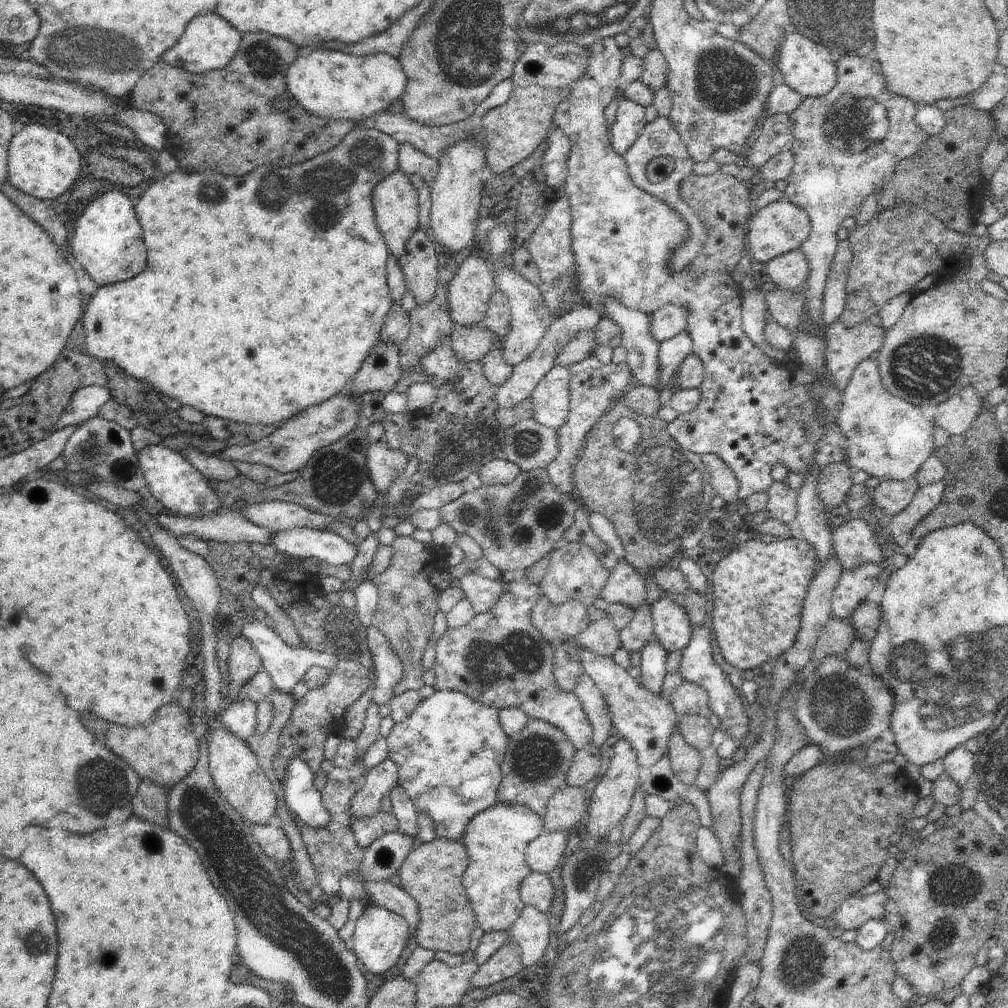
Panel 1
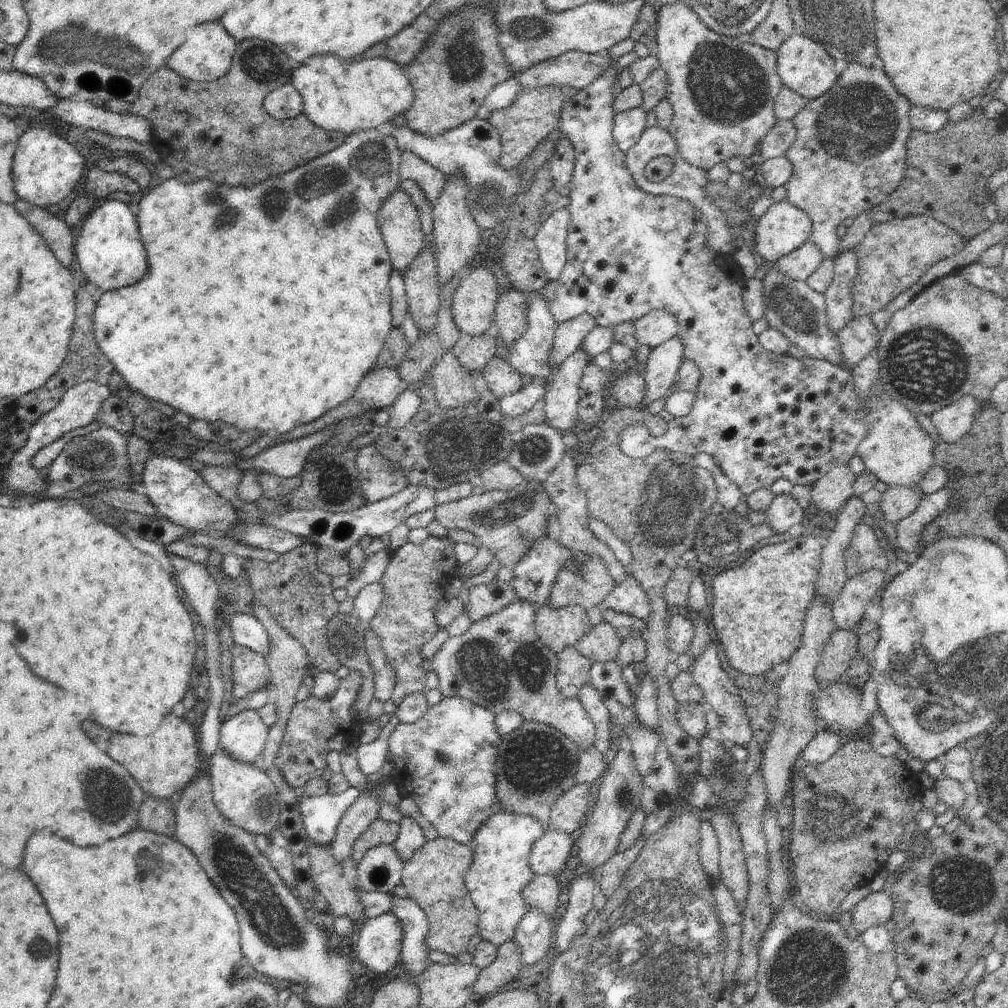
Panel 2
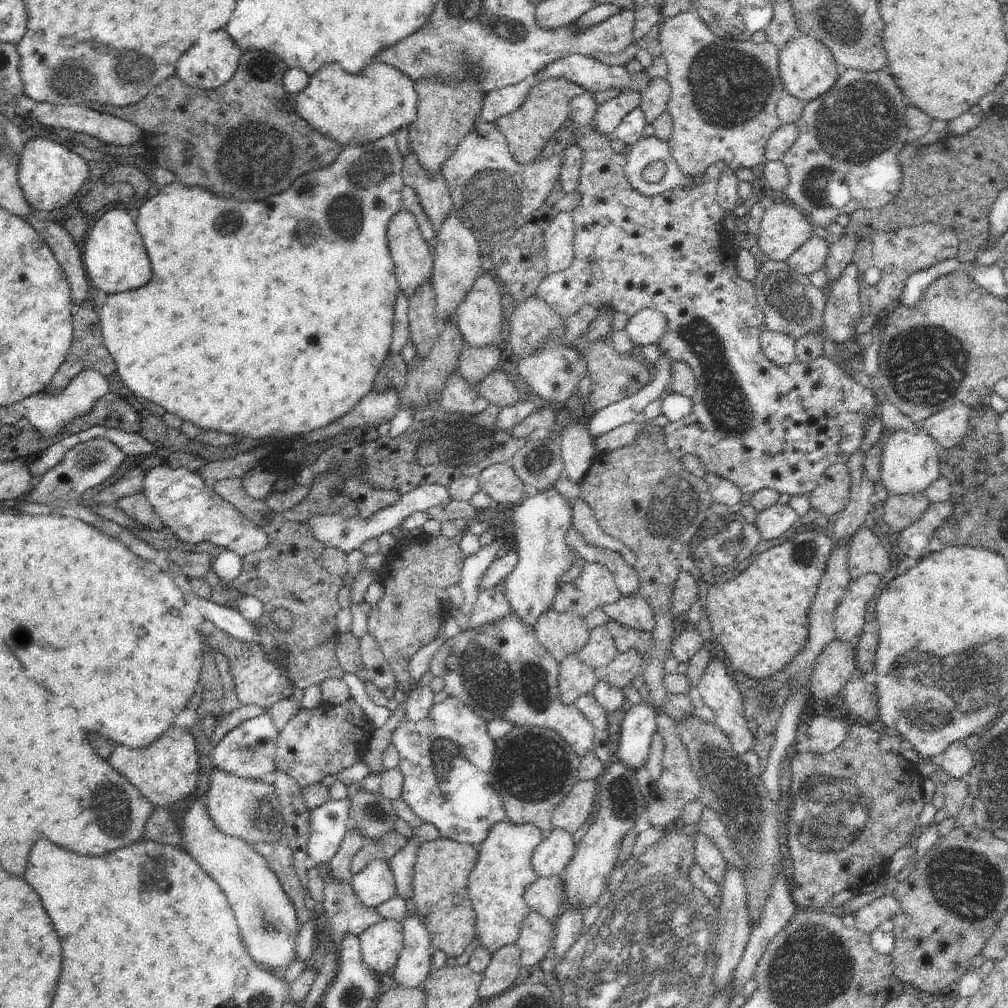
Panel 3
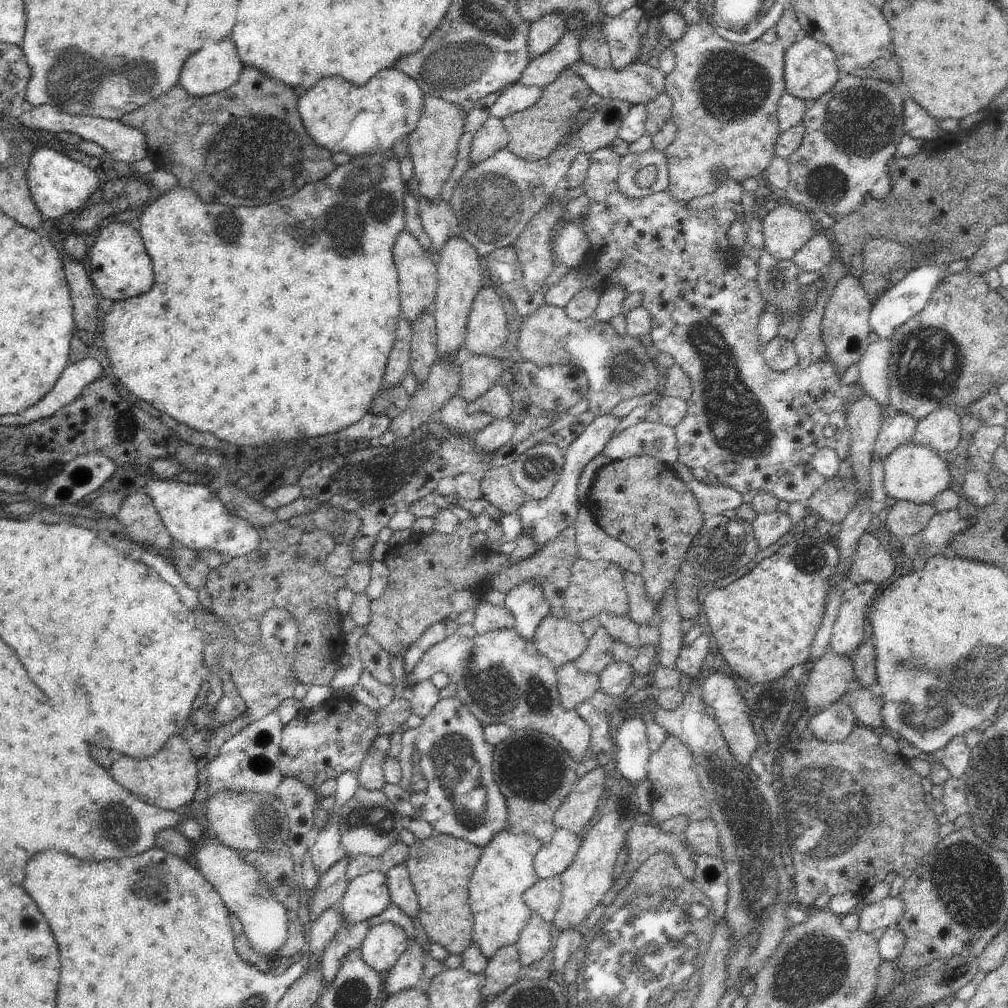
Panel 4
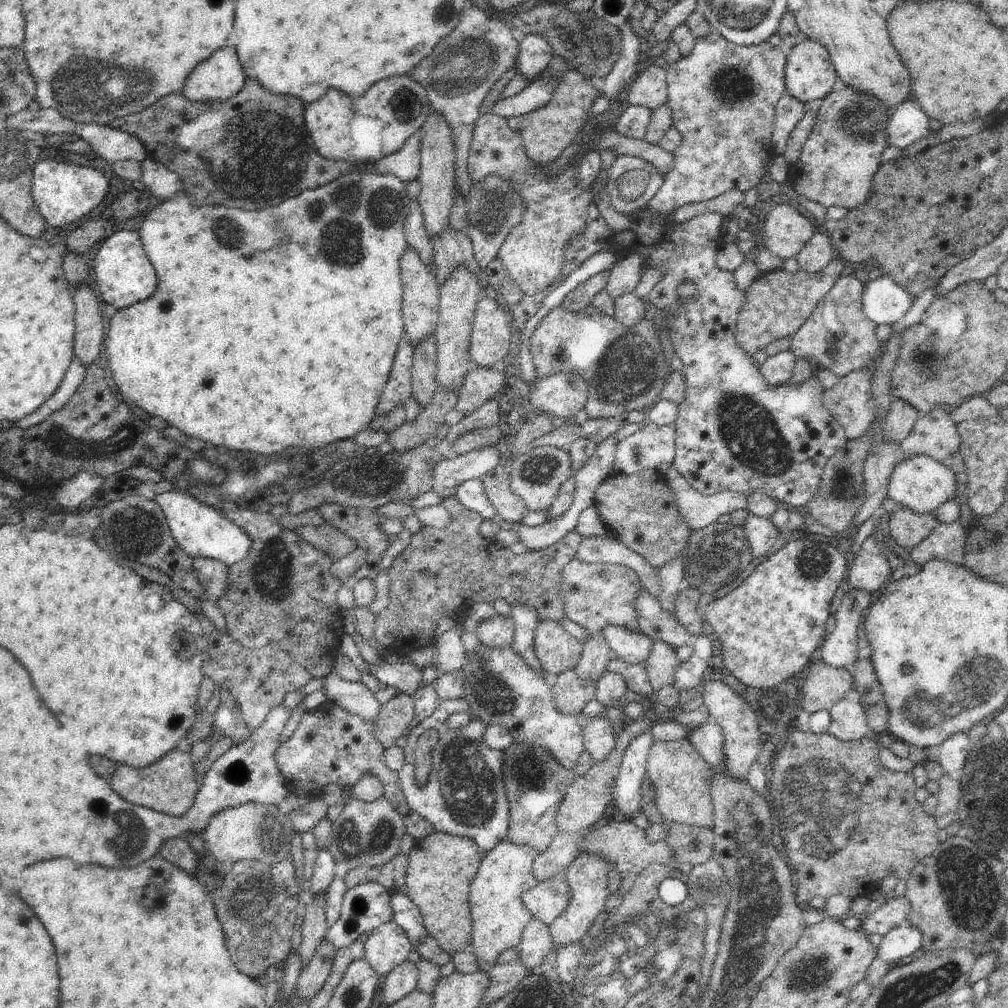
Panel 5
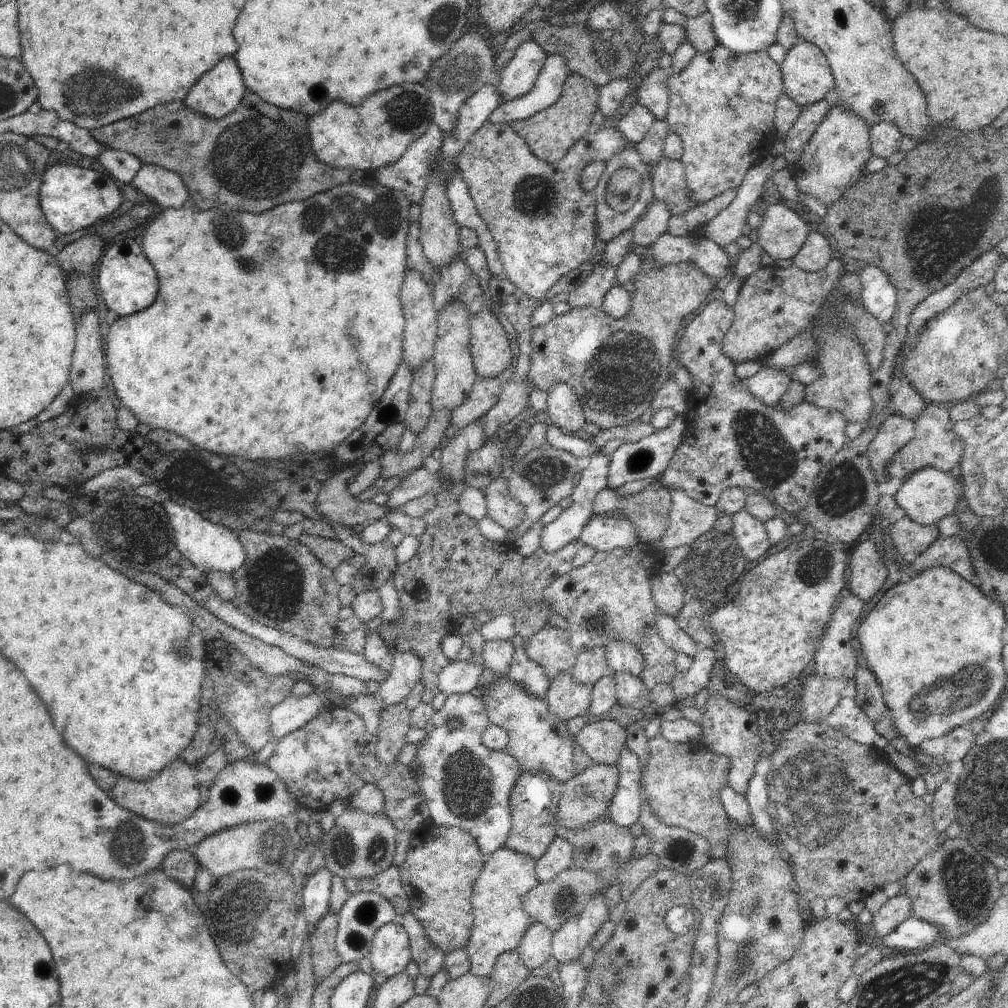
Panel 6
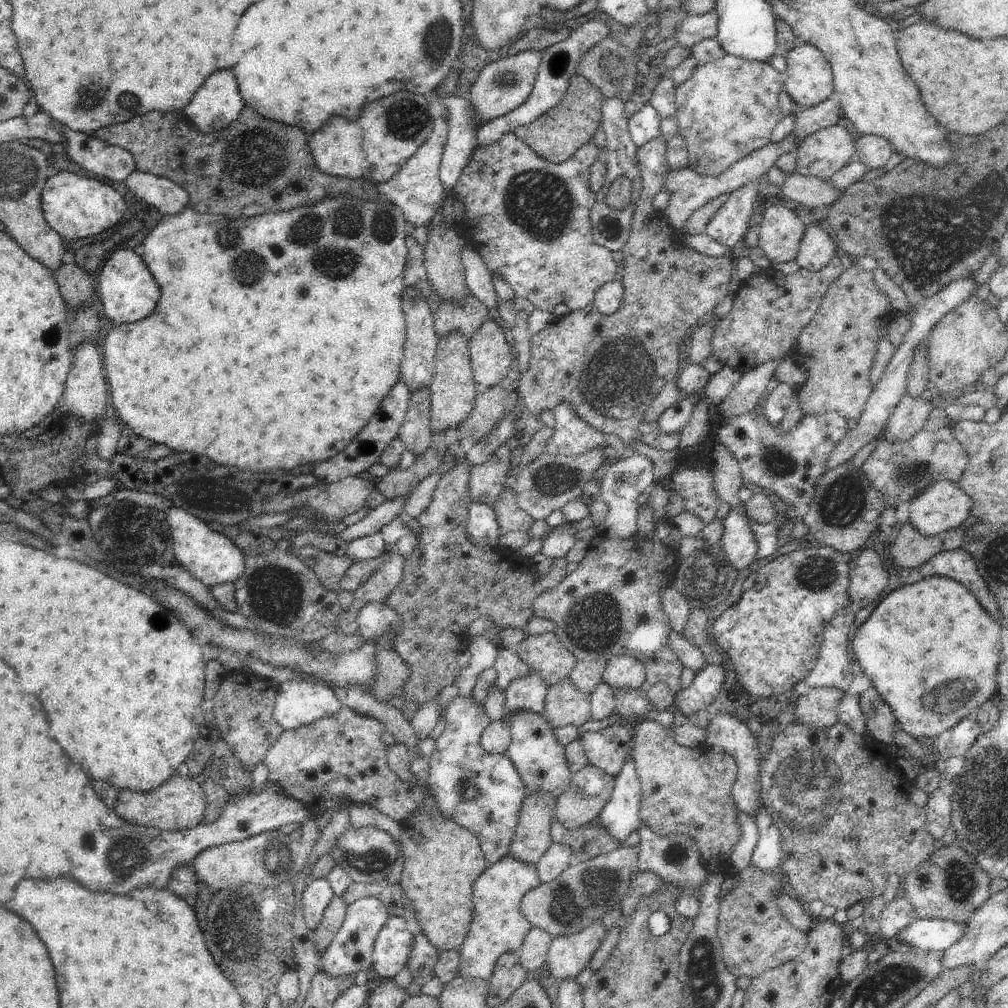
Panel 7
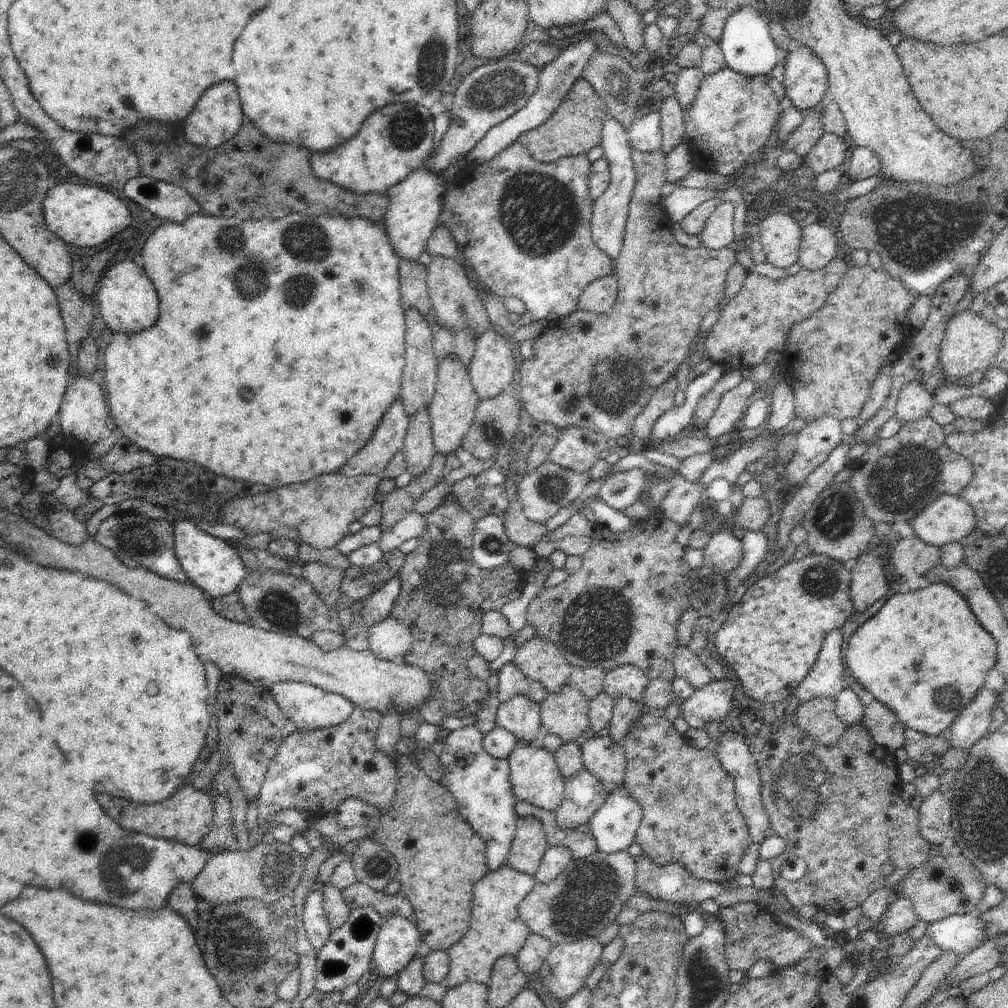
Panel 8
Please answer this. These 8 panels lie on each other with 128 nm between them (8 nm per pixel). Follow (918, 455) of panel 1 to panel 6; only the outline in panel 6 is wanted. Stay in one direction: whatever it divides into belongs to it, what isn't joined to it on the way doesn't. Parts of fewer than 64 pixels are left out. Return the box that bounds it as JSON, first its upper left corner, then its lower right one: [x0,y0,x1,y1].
[894,467,962,525]

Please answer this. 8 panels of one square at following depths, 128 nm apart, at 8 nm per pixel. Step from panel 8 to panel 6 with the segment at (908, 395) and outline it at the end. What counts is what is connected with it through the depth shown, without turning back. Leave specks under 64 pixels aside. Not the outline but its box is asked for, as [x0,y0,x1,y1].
[867,412,915,483]

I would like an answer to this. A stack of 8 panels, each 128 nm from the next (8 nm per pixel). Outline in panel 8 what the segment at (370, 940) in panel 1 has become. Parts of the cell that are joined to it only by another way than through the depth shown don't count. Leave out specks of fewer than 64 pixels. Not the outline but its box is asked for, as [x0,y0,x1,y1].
[373,915,423,978]

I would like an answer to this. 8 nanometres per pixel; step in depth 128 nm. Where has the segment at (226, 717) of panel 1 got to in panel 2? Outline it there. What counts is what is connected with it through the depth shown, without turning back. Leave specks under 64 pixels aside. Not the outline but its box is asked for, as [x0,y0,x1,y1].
[217,710,270,765]

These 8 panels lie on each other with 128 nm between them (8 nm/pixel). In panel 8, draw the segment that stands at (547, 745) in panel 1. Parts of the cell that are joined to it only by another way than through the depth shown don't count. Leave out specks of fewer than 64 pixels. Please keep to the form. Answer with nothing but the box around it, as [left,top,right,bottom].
[508,816,548,876]

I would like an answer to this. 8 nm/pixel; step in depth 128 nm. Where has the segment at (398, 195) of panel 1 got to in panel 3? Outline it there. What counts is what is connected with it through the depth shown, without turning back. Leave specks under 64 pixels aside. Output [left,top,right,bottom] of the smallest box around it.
[387,209,433,298]

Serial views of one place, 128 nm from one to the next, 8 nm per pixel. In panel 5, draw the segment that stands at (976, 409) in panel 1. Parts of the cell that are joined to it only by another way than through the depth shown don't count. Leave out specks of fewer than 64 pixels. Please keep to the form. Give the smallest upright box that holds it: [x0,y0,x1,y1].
[897,408,961,465]

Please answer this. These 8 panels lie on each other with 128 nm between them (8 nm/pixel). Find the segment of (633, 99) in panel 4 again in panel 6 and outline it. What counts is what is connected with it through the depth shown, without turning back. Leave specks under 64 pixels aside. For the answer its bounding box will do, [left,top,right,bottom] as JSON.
[638,66,670,119]

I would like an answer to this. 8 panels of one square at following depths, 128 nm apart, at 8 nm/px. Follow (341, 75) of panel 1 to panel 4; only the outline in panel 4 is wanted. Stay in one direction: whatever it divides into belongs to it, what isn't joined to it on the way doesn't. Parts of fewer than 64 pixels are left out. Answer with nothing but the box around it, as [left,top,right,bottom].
[297,67,424,157]

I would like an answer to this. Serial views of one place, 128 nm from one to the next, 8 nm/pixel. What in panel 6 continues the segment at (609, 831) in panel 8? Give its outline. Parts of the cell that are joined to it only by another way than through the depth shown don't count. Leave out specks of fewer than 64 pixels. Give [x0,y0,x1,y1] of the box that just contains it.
[607,748,643,827]

